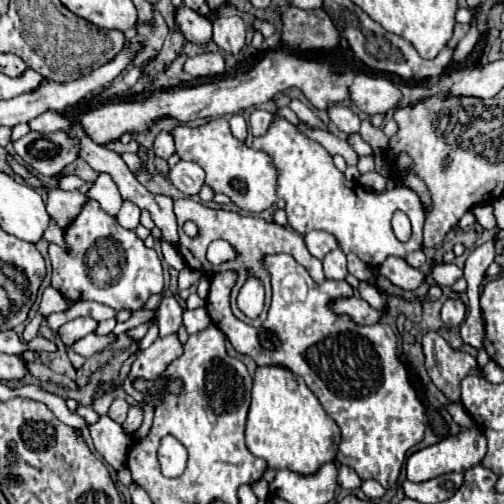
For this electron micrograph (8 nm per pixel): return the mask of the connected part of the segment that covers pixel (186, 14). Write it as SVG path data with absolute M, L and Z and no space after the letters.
M178 6L174 10L174 22L180 26L184 38L194 44L206 44L212 38L212 24L208 18L196 14L188 6Z

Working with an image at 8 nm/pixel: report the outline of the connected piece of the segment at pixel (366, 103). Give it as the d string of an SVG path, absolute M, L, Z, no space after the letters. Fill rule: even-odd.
M356 74L348 90L350 90L350 102L368 116L384 114L396 108L402 98L400 90L388 78L382 76Z

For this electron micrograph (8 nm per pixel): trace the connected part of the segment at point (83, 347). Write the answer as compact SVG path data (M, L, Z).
M88 334L88 336L84 336L84 338L80 338L80 340L76 340L76 344L72 344L70 348L74 350L74 352L78 352L80 356L92 356L92 354L96 354L96 352L102 352L106 346L110 346L114 342L114 336L112 334L108 334L108 336L96 336L96 334Z

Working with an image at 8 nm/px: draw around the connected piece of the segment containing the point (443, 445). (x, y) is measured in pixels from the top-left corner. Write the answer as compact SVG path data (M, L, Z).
M462 428L456 436L450 436L438 444L426 446L422 450L416 450L406 460L406 478L412 482L424 482L430 478L436 478L440 474L448 472L466 472L468 468L482 462L486 454L486 436L480 432L480 428Z

